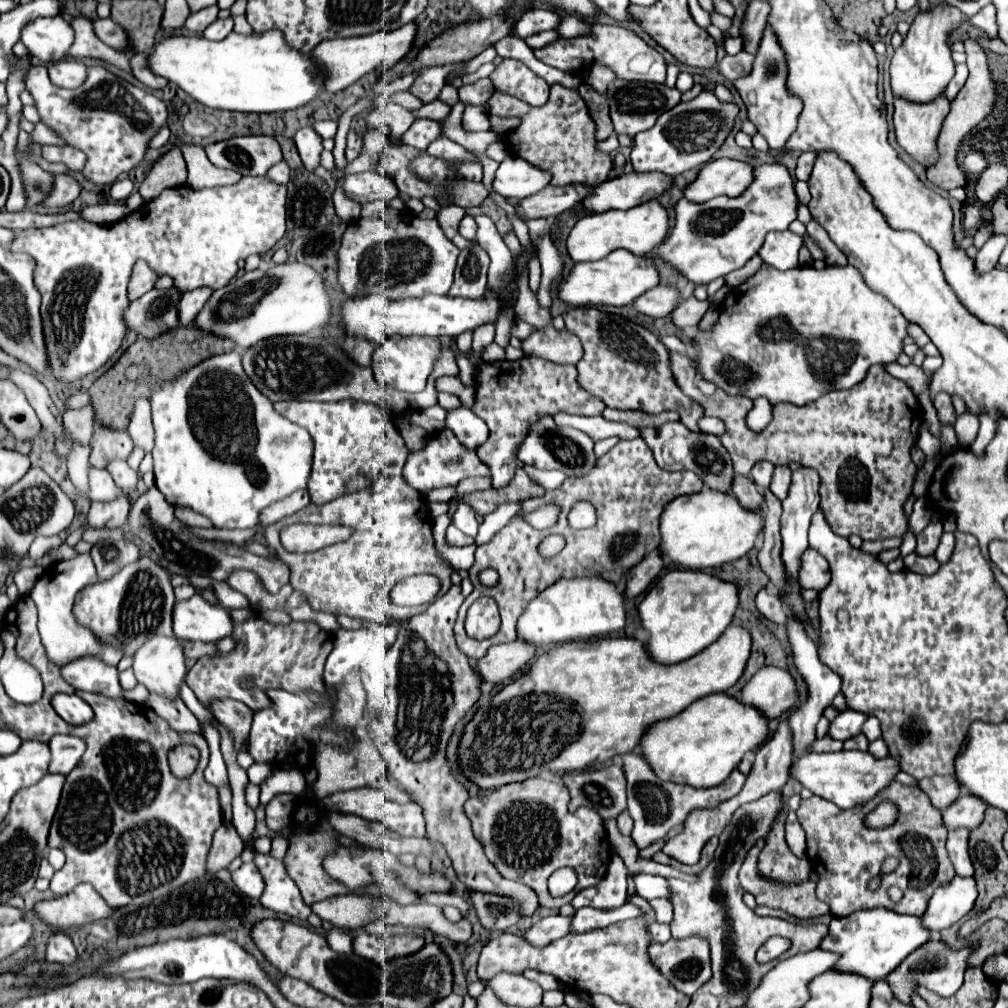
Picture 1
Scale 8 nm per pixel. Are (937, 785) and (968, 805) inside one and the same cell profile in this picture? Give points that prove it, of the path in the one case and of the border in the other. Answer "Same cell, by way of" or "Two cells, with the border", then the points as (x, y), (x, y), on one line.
Two cells, with the border (942, 811), (944, 811), (946, 808), (949, 808), (961, 796), (961, 793), (963, 793), (964, 790)

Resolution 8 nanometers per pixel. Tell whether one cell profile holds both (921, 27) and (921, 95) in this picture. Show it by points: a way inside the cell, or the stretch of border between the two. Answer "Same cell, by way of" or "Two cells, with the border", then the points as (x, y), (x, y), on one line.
Same cell, by way of (928, 62), (923, 75)

